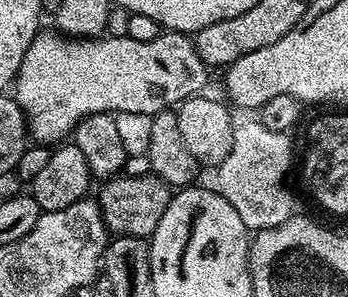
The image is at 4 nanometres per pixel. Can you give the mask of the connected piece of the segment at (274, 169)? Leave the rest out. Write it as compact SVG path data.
M247 121L235 126L232 137L232 149L228 157L216 164L218 171L218 194L240 213L247 232L257 233L272 229L295 214L294 199L286 188L286 174L290 171L290 162L294 159L294 147L287 133L275 133L273 129L264 129L257 121Z

